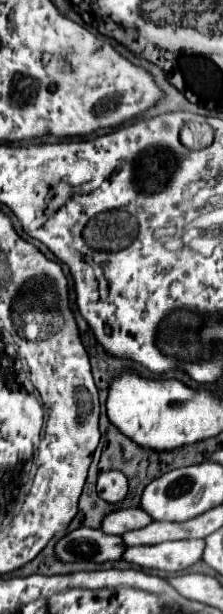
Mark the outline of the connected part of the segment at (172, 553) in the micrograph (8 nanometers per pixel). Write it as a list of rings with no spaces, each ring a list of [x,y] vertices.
[[[175,540],[155,546],[129,546],[123,560],[141,568],[157,568],[165,572],[185,570],[203,554],[203,540]]]

